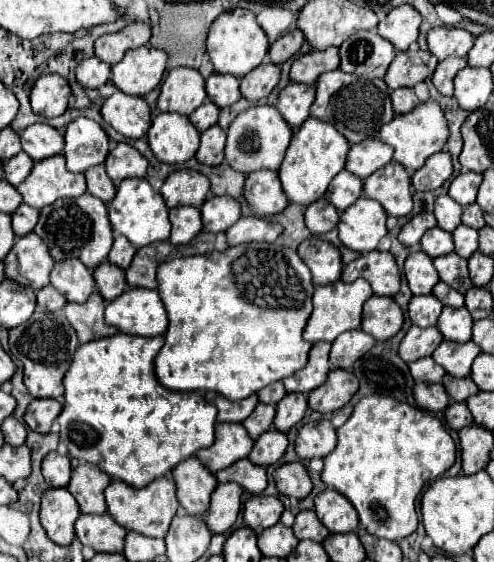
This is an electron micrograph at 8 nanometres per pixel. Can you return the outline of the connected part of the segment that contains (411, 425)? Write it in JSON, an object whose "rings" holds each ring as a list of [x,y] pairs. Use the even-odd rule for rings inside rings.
{"rings":[[[373,395],[361,399],[355,405],[353,415],[347,419],[347,423],[337,429],[337,437],[337,447],[323,459],[325,467],[321,471],[321,481],[351,501],[351,505],[359,513],[361,525],[369,535],[389,541],[411,535],[417,529],[417,495],[429,481],[435,481],[455,463],[455,443],[441,421],[419,407],[411,407],[405,401]]]}

